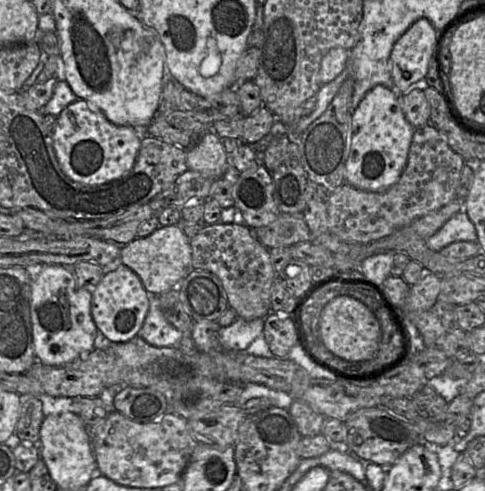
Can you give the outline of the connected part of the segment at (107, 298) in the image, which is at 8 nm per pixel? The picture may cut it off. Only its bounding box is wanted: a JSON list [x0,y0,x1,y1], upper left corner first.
[91,264,149,343]

